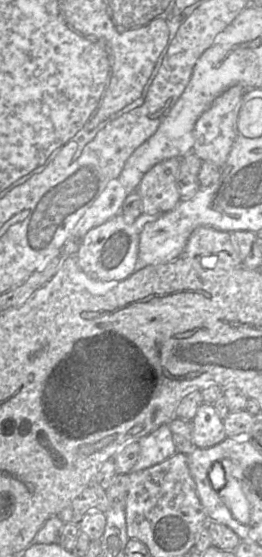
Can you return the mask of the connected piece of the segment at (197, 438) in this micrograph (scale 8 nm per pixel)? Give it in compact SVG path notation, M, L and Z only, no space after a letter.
M202 402L191 423L192 441L197 448L212 447L227 437L223 420L213 404Z

